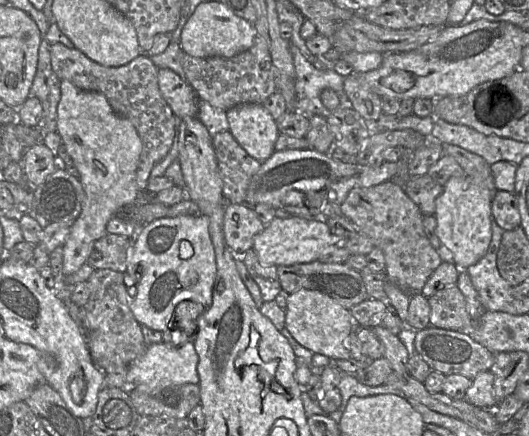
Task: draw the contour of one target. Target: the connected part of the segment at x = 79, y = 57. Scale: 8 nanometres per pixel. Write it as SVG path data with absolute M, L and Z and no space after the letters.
M61 43L51 45L50 58L52 69L61 80L67 80L83 91L102 93L112 109L134 125L142 142L136 182L140 191L146 191L152 169L166 157L175 136L175 114L160 92L159 68L143 54L123 66L102 66L80 50Z

